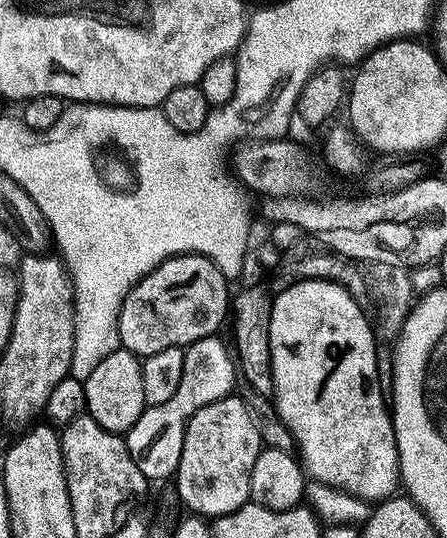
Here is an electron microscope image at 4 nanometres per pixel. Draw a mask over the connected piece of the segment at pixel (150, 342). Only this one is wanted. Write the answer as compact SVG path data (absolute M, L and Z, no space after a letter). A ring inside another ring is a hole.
M176 254L173 258L167 258L153 272L149 272L142 280L131 289L125 296L125 300L121 304L121 312L119 313L119 340L122 349L136 356L146 356L153 352L161 352L161 348L173 348L174 346L182 346L184 348L191 345L192 342L201 340L202 338L210 338L216 333L215 330L223 322L223 317L229 314L229 294L227 298L228 279L221 276L221 272L211 263L208 258L203 258L200 254Z

